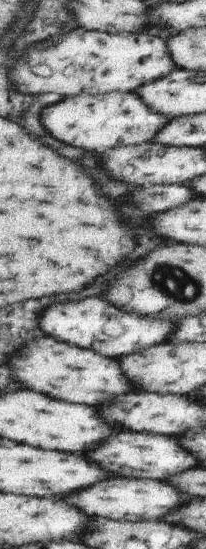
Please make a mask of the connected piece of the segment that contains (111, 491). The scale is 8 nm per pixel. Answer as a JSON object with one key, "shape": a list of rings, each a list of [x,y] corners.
{"shape":[[[110,475],[108,479],[101,483],[94,484],[93,487],[81,489],[80,492],[71,493],[64,497],[64,501],[70,505],[77,506],[95,517],[106,517],[112,519],[132,519],[132,521],[142,521],[142,519],[158,520],[161,517],[168,516],[170,512],[181,508],[184,503],[189,501],[190,497],[180,495],[176,491],[176,486],[160,480],[127,478],[122,476]]]}

